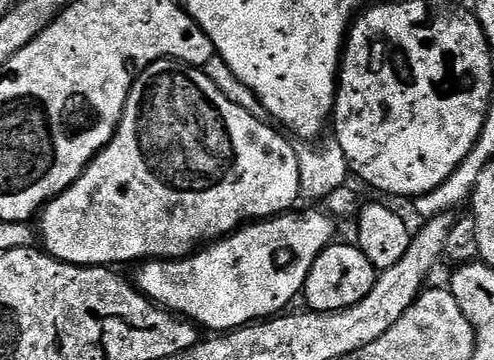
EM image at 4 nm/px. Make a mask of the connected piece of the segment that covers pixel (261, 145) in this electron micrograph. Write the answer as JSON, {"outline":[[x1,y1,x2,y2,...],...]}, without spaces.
{"outline":[[168,59,156,60,156,62,149,65,149,67,141,69,133,81,133,88,129,91,129,98,125,103,125,113,122,116,121,123,119,125,120,139,123,138,125,140,129,140,129,164,119,165,117,172,96,172,96,167,90,166,85,169,85,173,83,173,80,178,78,178,78,180,69,187,69,189,67,189,65,192,60,192,60,194,57,195,56,200,51,200,48,204,45,205,39,216,39,221,41,220,41,232,39,228,39,240,42,240,40,243,43,245,44,251,48,252,50,256,55,257,55,259,61,260,64,264,79,264,82,266,117,266,113,264,129,264,132,262,132,260,137,260,136,262,148,262,154,258,160,258,162,260,180,260,186,256,194,255,194,253,196,253,202,246,208,245,210,242,216,242,236,232,238,228,250,222,260,222,288,213,290,209,296,205,293,203,296,202,297,195,299,195,301,192,301,176,303,180,303,168,301,172,301,160,299,157,297,157,296,150,293,149,292,146,289,145,288,142,280,136,279,133,276,132,278,129,274,127,272,123,269,123,270,125,264,124,263,121,256,120,252,114,253,112,250,111,250,109,239,106,235,102,228,100,228,98,225,97,225,95,222,94,222,92,219,90,219,86,215,86,215,82,211,82,211,78,207,78,207,74,200,67,191,64,182,64,176,60]]}

